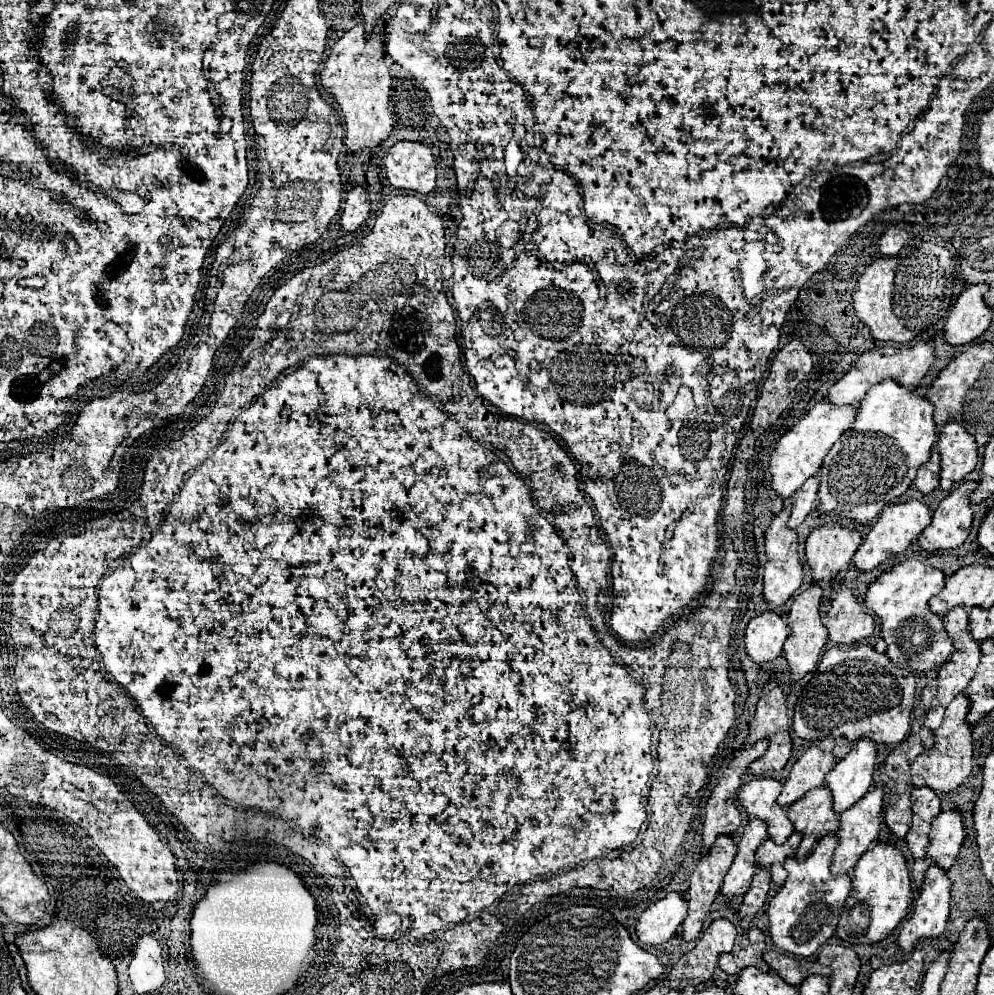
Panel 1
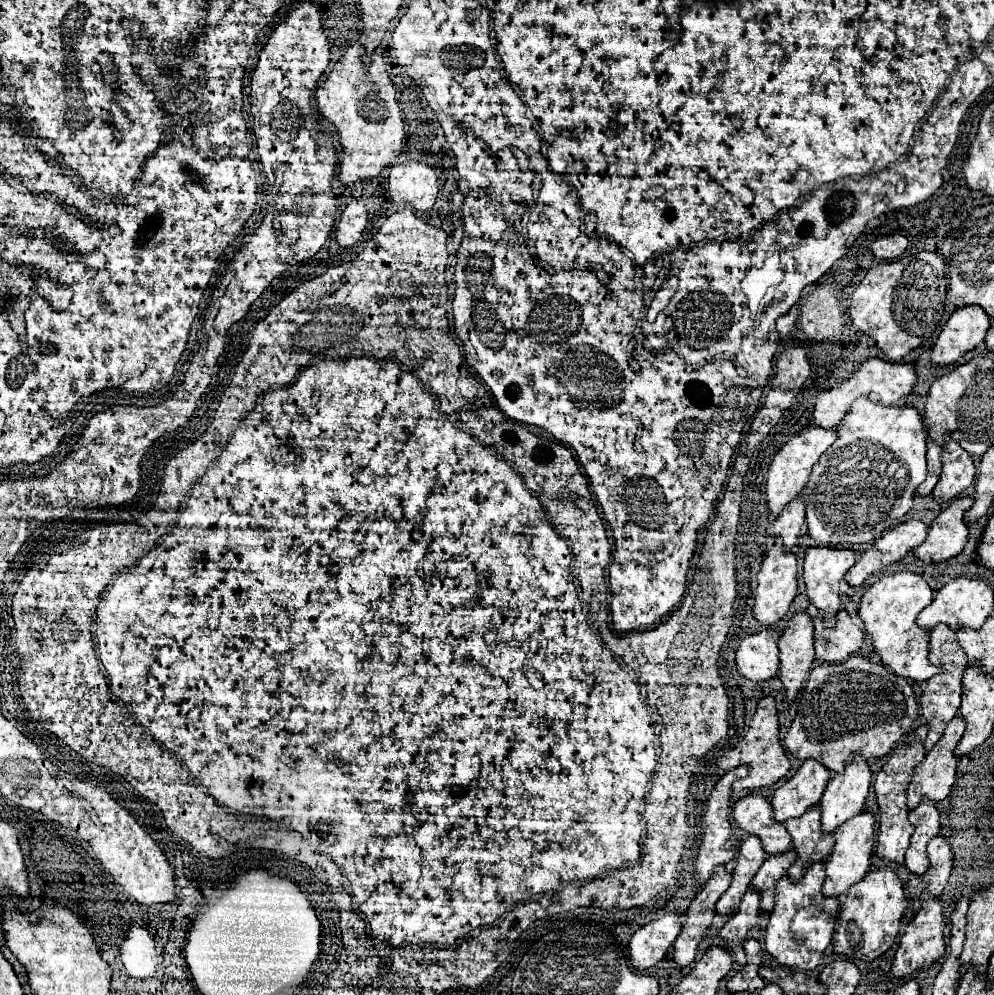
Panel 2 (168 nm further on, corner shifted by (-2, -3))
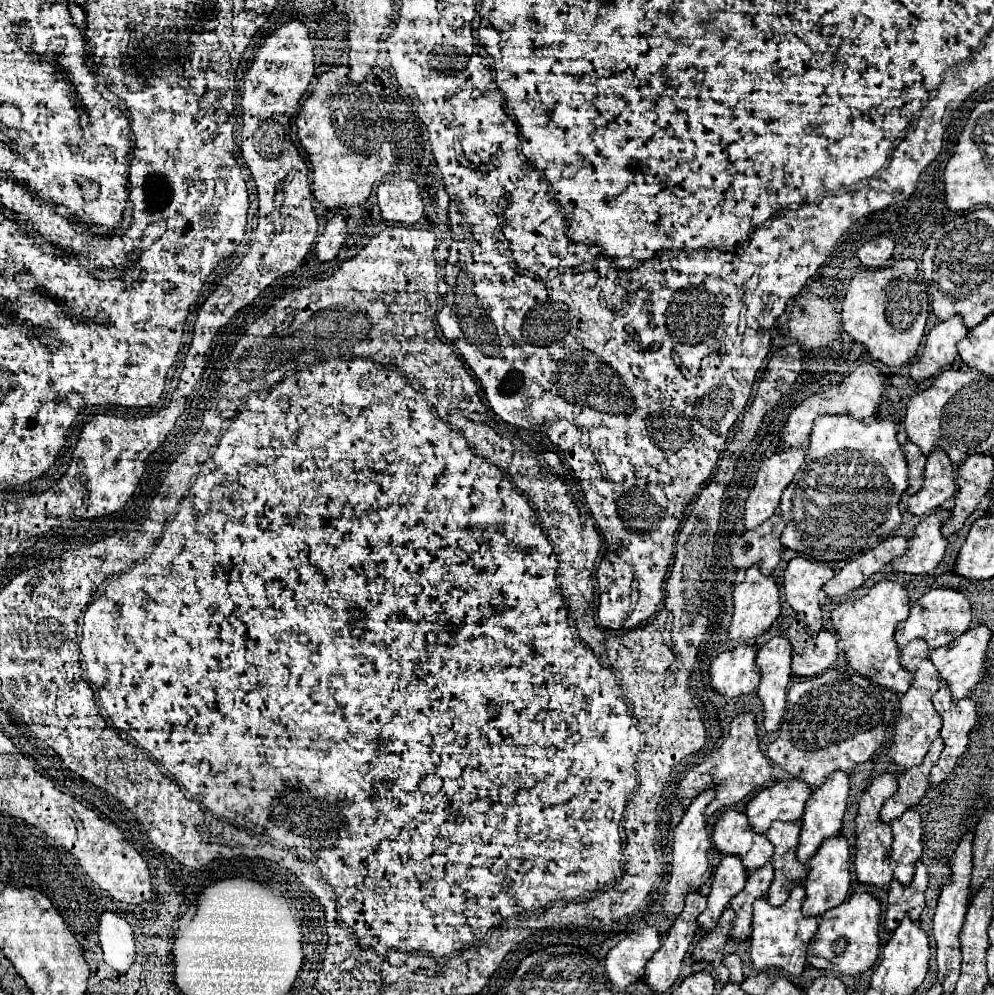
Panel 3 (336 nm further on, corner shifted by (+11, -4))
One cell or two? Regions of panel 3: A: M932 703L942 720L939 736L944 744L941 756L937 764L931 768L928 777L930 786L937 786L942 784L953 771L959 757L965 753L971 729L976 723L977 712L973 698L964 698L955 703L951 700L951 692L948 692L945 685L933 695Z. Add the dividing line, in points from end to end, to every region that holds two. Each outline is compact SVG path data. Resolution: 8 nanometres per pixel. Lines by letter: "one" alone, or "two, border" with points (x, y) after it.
A: one

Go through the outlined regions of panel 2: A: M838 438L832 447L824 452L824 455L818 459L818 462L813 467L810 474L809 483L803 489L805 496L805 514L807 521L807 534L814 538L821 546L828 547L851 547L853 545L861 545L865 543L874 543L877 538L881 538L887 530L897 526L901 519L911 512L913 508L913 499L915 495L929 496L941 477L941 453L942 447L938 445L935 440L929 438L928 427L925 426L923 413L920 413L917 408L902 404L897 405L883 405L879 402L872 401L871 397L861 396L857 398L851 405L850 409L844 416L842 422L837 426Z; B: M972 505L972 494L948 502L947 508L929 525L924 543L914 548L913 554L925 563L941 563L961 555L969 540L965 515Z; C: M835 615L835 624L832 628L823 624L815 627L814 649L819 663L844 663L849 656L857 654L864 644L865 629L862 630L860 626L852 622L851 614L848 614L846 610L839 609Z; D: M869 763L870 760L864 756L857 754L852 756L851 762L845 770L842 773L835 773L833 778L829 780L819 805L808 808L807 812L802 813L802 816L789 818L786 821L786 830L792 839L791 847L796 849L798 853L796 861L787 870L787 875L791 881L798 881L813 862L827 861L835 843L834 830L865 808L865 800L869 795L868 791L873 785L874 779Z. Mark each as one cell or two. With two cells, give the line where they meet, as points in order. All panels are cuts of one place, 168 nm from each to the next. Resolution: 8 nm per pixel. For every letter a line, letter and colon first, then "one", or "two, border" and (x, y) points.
A: two, border (928, 436), (926, 438), (925, 453), (926, 474), (923, 481), (916, 488), (916, 493)
B: one
C: one
D: two, border (819, 805), (821, 827), (825, 831), (832, 833)

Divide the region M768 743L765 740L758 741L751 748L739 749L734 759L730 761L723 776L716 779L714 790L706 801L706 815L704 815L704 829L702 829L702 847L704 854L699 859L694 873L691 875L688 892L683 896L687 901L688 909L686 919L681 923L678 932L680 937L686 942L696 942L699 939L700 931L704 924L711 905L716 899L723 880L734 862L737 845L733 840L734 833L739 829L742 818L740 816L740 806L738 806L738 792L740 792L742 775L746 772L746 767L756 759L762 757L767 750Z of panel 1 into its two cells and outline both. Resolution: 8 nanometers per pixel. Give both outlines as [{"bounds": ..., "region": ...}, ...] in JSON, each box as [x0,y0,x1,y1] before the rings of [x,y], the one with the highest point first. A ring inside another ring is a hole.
[{"bounds":[702,740,768,853],"region":[[[765,740],[758,741],[751,748],[739,749],[734,759],[730,761],[723,776],[716,779],[714,790],[706,801],[706,815],[704,815],[704,829],[702,829],[702,847],[704,853],[707,852],[716,842],[720,835],[733,836],[739,829],[742,818],[740,816],[740,806],[738,806],[738,792],[740,792],[742,775],[746,772],[746,767],[756,759],[762,757],[767,750],[768,743]]]},{"bounds":[678,835,737,942],"region":[[[720,835],[716,838],[716,842],[707,852],[699,859],[694,873],[691,875],[688,892],[683,896],[687,901],[688,909],[686,919],[681,923],[678,932],[680,937],[686,942],[696,942],[699,939],[700,931],[704,924],[711,905],[716,899],[720,888],[722,888],[723,880],[734,862],[736,856],[737,845],[735,845],[733,836]]]}]

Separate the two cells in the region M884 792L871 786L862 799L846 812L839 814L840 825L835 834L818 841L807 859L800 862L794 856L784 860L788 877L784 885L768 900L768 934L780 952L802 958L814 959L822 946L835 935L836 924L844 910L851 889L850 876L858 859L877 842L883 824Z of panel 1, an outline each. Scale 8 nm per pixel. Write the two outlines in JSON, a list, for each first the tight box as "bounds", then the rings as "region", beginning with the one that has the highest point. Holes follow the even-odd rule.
[{"bounds":[831,786,884,876],"region":[[[871,786],[870,790],[862,799],[846,812],[839,814],[840,825],[835,831],[837,838],[837,847],[834,851],[831,864],[831,873],[833,876],[850,874],[856,865],[858,859],[863,853],[867,853],[871,846],[877,842],[880,826],[883,824],[884,792],[878,786]]]},{"bounds":[768,834,851,959],"region":[[[836,834],[818,841],[807,859],[800,862],[794,856],[784,860],[788,877],[784,885],[768,900],[768,934],[780,952],[802,958],[814,959],[822,946],[835,935],[836,924],[844,910],[851,889],[850,874],[833,876],[831,864],[837,847]]]}]

